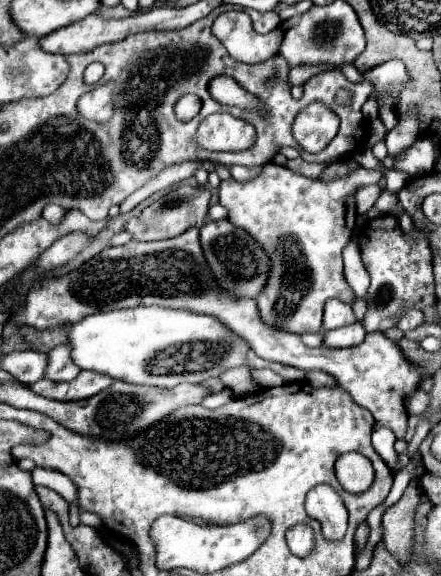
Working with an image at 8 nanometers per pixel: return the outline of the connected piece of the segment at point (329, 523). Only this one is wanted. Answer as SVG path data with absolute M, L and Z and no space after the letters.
M327 484L309 490L305 500L305 510L311 518L321 522L325 540L339 542L347 530L347 508L341 496Z

